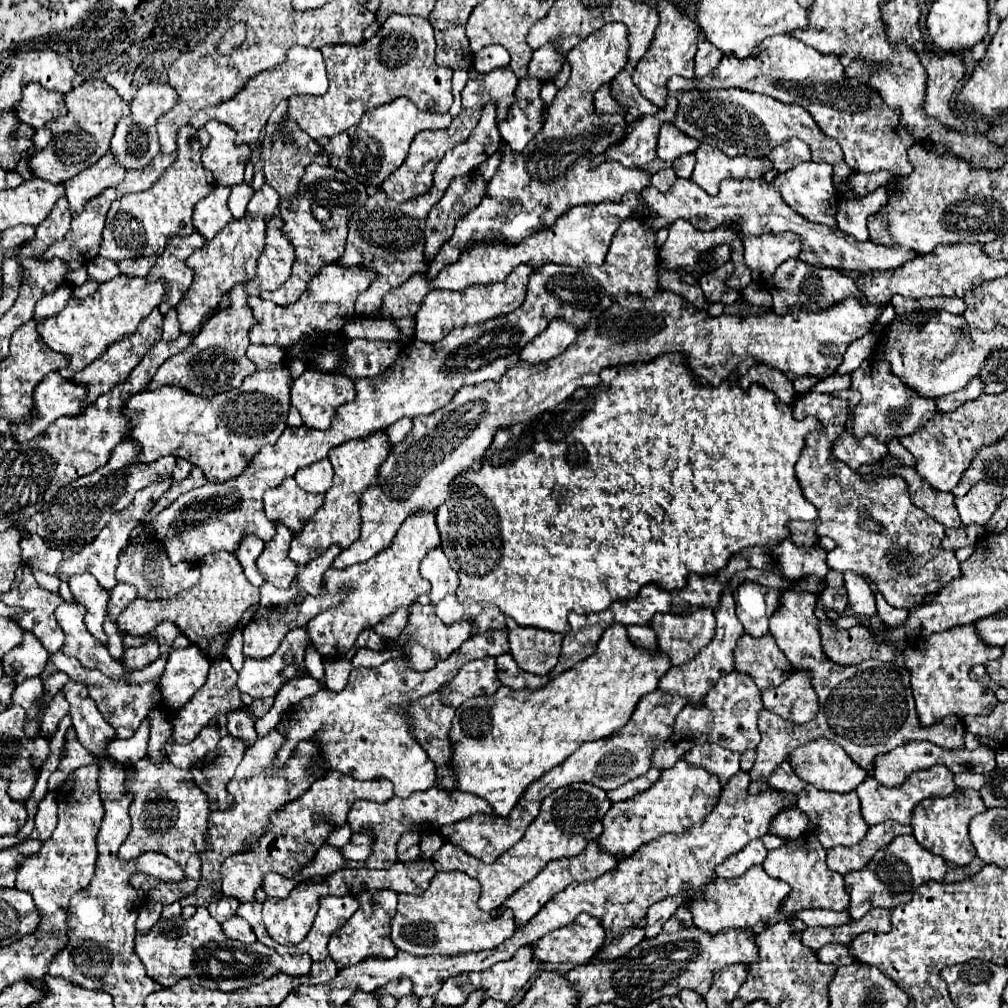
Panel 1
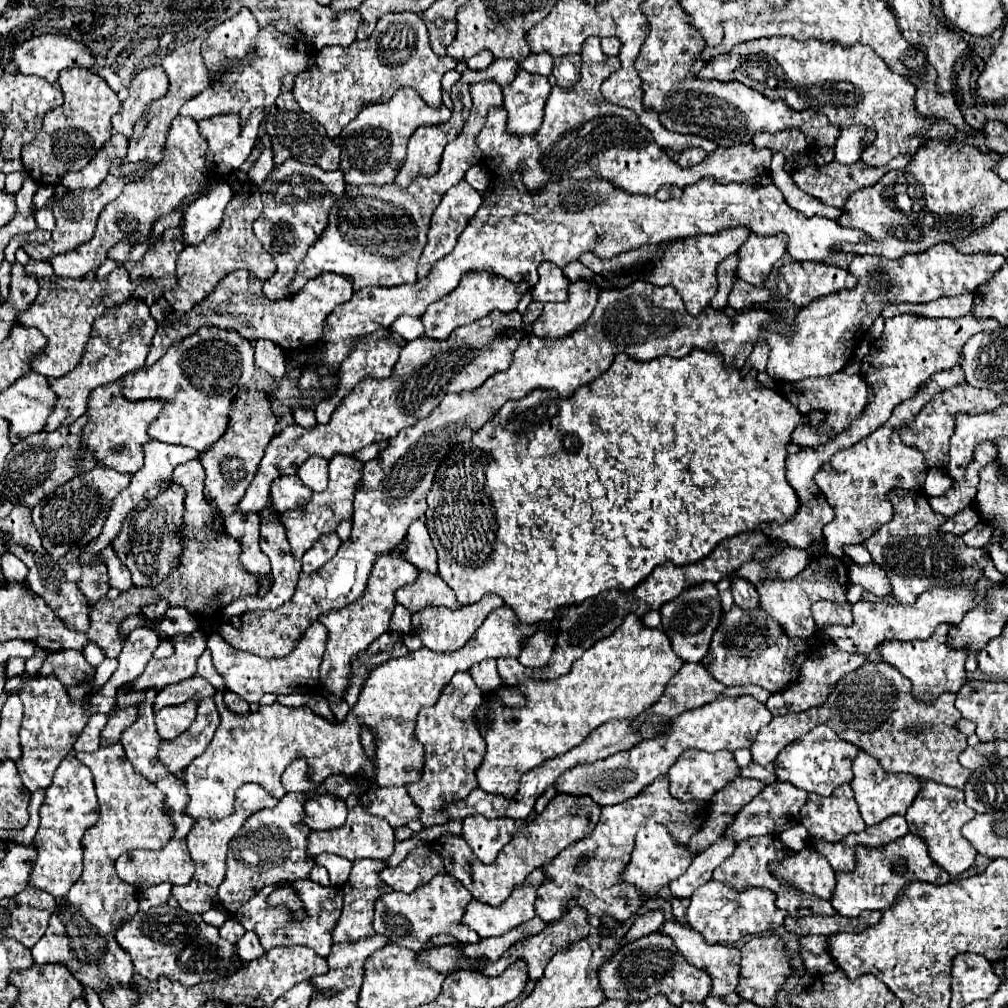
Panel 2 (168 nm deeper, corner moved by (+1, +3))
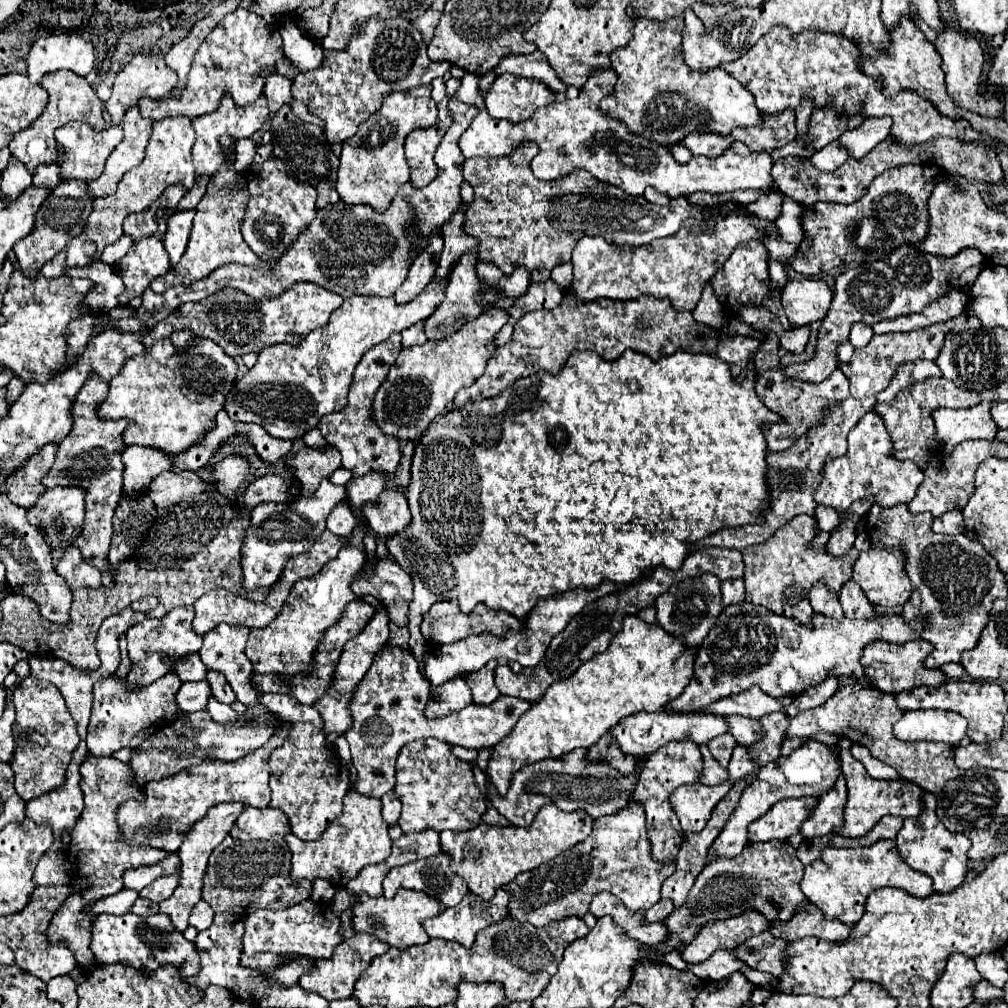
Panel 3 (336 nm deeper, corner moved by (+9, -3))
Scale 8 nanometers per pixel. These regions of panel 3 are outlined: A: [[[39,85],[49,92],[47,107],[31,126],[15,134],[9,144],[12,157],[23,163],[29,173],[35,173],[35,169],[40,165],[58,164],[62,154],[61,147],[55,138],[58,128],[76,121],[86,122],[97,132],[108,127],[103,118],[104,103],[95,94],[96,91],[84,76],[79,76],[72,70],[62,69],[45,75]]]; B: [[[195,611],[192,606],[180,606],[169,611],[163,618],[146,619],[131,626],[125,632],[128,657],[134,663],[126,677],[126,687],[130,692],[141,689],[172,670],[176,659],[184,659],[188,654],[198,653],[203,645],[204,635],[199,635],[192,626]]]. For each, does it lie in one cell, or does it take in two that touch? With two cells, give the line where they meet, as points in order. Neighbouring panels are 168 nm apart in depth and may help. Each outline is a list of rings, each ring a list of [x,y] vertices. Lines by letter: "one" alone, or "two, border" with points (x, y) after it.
A: one
B: one

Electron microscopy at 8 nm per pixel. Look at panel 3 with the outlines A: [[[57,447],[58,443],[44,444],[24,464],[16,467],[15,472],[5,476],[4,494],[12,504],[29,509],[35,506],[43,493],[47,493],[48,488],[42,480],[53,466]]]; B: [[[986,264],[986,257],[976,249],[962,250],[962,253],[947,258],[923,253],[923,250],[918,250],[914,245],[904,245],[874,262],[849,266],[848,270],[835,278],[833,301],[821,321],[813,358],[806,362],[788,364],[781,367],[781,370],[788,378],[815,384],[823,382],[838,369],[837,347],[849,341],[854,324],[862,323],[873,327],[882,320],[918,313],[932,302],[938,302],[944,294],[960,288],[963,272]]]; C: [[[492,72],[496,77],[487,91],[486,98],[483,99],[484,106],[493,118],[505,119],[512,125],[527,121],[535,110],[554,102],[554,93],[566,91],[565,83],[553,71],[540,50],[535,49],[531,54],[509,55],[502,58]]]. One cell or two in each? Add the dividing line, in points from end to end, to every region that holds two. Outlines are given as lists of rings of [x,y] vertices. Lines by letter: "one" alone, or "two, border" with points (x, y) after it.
A: one
B: one
C: two, border (496, 75), (507, 72), (513, 73), (516, 76), (532, 77), (542, 81), (554, 92)

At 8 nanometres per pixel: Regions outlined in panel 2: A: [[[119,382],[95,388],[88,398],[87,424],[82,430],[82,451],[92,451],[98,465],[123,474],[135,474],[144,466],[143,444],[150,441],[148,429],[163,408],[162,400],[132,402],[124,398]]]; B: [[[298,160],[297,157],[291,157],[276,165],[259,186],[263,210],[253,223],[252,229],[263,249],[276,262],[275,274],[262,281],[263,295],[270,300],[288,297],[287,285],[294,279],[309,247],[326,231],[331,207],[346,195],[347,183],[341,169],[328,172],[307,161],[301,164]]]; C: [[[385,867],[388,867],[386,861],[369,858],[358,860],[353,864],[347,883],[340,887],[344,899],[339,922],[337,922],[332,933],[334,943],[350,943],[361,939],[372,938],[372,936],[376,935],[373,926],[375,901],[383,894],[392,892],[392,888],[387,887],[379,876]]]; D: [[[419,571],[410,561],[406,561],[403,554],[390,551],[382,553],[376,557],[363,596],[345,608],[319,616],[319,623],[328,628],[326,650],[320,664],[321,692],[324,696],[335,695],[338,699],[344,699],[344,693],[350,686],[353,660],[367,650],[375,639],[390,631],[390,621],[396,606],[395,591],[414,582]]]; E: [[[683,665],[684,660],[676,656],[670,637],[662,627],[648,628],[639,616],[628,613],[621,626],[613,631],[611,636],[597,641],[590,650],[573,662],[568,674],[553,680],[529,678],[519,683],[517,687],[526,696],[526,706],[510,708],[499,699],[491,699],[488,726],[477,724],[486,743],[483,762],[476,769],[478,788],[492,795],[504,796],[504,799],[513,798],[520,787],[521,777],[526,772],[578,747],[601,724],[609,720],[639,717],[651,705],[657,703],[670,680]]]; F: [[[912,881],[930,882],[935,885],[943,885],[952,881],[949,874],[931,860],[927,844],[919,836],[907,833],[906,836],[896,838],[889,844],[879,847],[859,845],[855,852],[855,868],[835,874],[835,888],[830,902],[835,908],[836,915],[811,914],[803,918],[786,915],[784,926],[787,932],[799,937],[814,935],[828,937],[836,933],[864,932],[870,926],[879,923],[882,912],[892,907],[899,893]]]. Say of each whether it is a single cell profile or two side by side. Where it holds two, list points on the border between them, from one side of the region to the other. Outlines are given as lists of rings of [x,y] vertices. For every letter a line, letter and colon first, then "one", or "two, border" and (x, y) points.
A: one
B: one
C: one
D: one
E: one
F: two, border (836, 913), (847, 917), (854, 917), (866, 910), (878, 910), (881, 913)

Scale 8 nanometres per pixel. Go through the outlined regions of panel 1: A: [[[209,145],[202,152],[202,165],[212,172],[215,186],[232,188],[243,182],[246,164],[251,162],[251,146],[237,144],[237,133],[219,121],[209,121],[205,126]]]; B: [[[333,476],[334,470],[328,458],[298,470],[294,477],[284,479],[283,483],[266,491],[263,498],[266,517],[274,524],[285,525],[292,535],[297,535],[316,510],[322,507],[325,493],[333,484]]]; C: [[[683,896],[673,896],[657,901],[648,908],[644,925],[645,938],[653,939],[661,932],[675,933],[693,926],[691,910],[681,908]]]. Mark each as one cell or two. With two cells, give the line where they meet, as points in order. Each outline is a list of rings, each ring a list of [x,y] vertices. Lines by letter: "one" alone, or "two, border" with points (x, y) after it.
A: one
B: two, border (293, 477), (295, 482), (306, 491), (324, 494)
C: two, border (680, 908), (661, 926), (663, 931)

